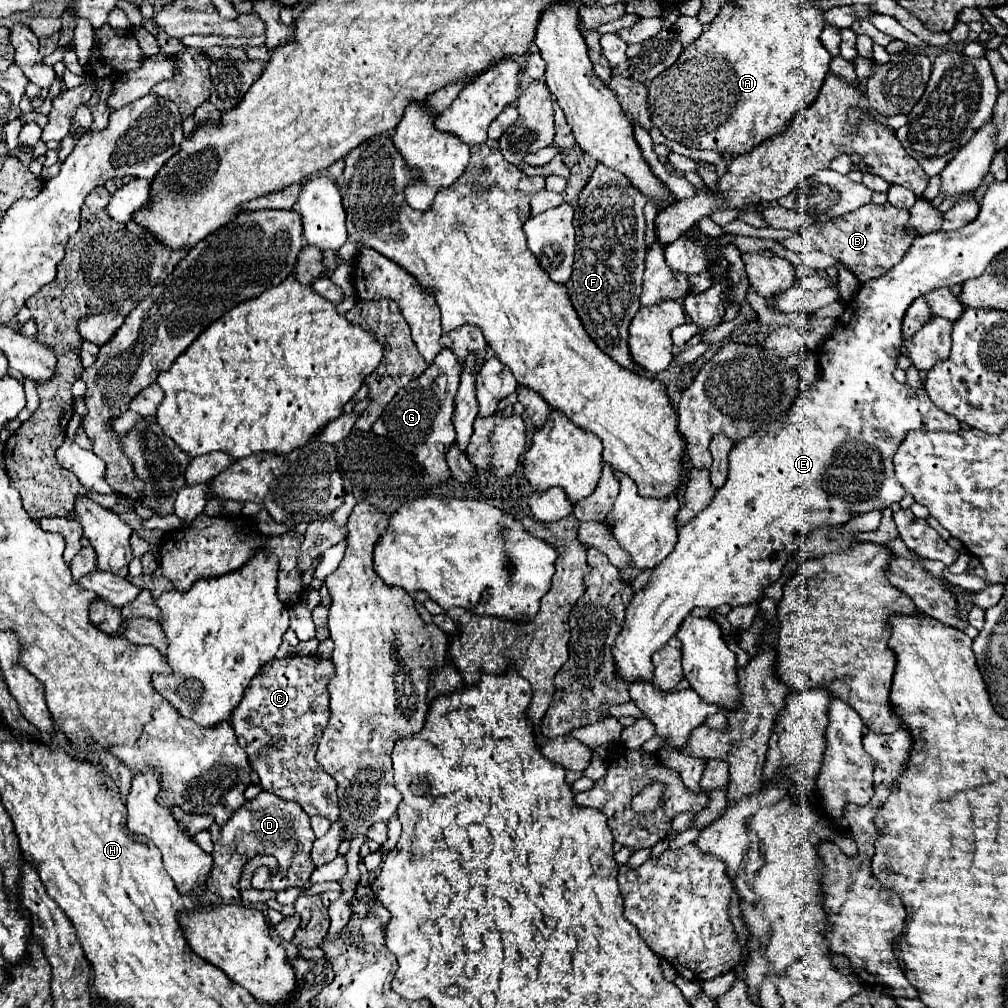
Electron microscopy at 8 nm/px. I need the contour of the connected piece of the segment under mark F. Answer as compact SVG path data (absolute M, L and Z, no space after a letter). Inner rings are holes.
M596 164L588 184L580 192L574 226L576 226L576 260L572 272L572 306L578 312L586 332L598 344L598 348L610 356L616 364L626 370L648 374L644 368L632 360L628 348L628 326L634 314L640 308L640 290L642 290L642 272L644 272L644 258L646 258L646 220L644 220L644 206L648 198L620 172Z

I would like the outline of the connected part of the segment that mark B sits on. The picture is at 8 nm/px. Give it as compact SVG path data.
M870 202L846 216L832 218L828 222L816 222L806 230L820 248L820 252L840 260L862 284L866 284L868 280L878 278L892 266L896 266L896 262L900 262L906 250L910 248L912 240L920 236L908 228L908 220L910 220L908 210L896 208L888 202L882 206Z

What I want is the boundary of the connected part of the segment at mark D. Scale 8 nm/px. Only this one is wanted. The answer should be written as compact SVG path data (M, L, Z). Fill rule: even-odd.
M262 792L254 800L246 802L242 806L242 810L238 810L232 816L232 820L228 820L228 824L224 824L224 828L214 824L210 828L210 832L212 832L216 850L212 852L214 864L212 864L210 876L206 880L206 886L208 886L210 892L218 894L226 902L238 902L238 884L240 884L242 868L256 854L272 854L272 856L276 856L278 864L280 864L280 874L288 872L288 866L292 864L294 856L304 858L304 860L300 860L300 866L296 868L300 872L290 872L290 876L286 876L288 878L286 886L302 888L308 882L308 878L312 876L314 868L316 868L312 858L310 858L312 842L316 840L316 836L314 836L314 832L310 828L310 818L294 802L286 802L286 800L282 800L282 798L274 796L274 794ZM286 842L300 842L300 852L294 852L290 846L282 846Z

